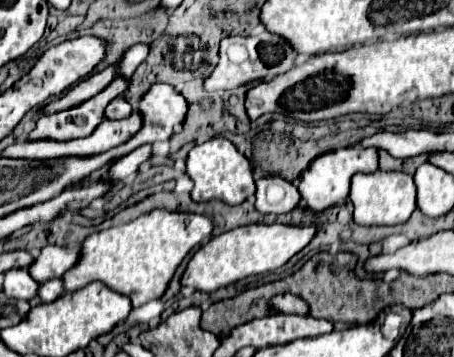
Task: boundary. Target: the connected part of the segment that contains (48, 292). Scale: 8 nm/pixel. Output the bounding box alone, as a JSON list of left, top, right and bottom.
[39,279,63,303]

